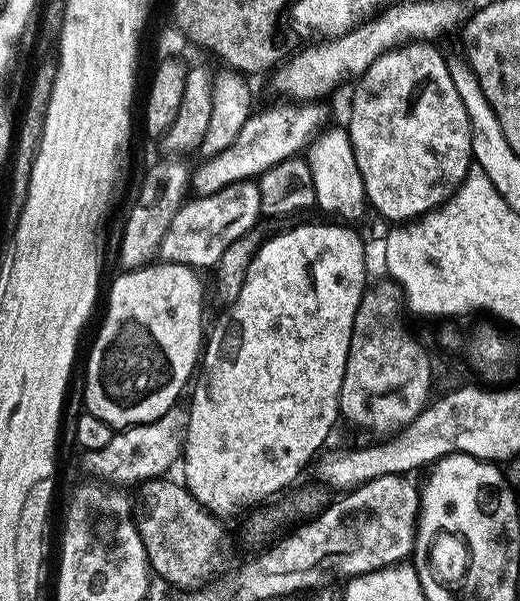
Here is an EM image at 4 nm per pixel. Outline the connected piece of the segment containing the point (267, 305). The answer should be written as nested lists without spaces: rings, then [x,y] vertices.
[[[316,222],[312,226],[298,226],[295,230],[290,230],[284,234],[278,234],[275,238],[270,239],[268,242],[263,241],[259,245],[258,249],[254,252],[254,258],[250,261],[250,267],[248,272],[244,276],[244,284],[240,288],[240,292],[229,303],[230,311],[226,314],[226,319],[215,328],[214,331],[209,331],[208,341],[204,346],[204,353],[200,358],[200,373],[197,375],[196,381],[193,383],[194,395],[191,396],[190,402],[188,401],[188,417],[186,420],[186,436],[182,444],[182,453],[180,455],[180,467],[182,466],[181,477],[184,479],[184,485],[187,490],[190,491],[191,496],[200,503],[206,511],[214,516],[221,516],[220,514],[234,514],[241,506],[250,506],[249,508],[257,507],[259,504],[265,503],[270,500],[273,494],[281,495],[282,489],[285,486],[287,488],[293,487],[298,481],[298,473],[305,468],[310,462],[310,457],[321,448],[326,442],[326,437],[334,430],[334,421],[339,421],[340,415],[338,413],[338,397],[340,396],[340,384],[344,380],[344,372],[346,371],[346,361],[348,360],[348,348],[350,347],[350,341],[352,340],[352,328],[354,327],[354,321],[356,320],[356,308],[360,304],[362,294],[366,290],[368,285],[368,279],[366,279],[366,246],[362,243],[362,238],[354,230],[349,230],[349,225],[338,224],[342,226],[333,226],[330,222]]]

